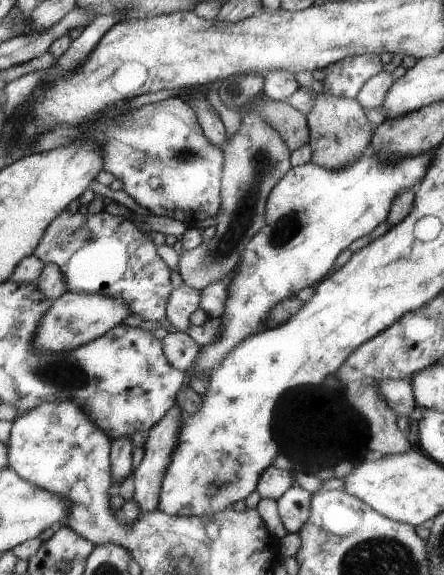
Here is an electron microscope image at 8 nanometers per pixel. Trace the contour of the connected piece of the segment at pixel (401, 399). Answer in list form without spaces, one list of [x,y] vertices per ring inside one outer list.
[[[385,378],[373,379],[373,382],[380,389],[381,397],[389,402],[399,416],[411,415],[411,411],[418,406],[411,380]]]

